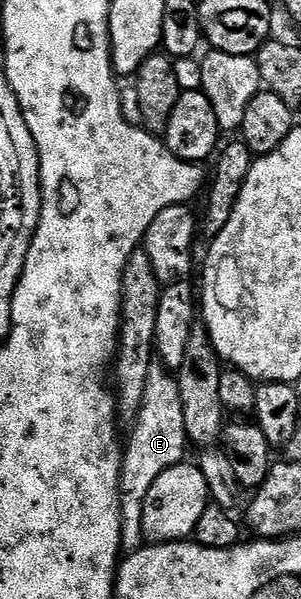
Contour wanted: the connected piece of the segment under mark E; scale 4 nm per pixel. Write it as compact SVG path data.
M153 360L147 371L147 387L143 395L141 412L135 418L137 426L123 449L121 459L121 548L126 554L134 553L146 544L143 535L143 499L151 491L155 479L171 467L186 460L185 420L183 419L183 399L179 395L176 376Z

